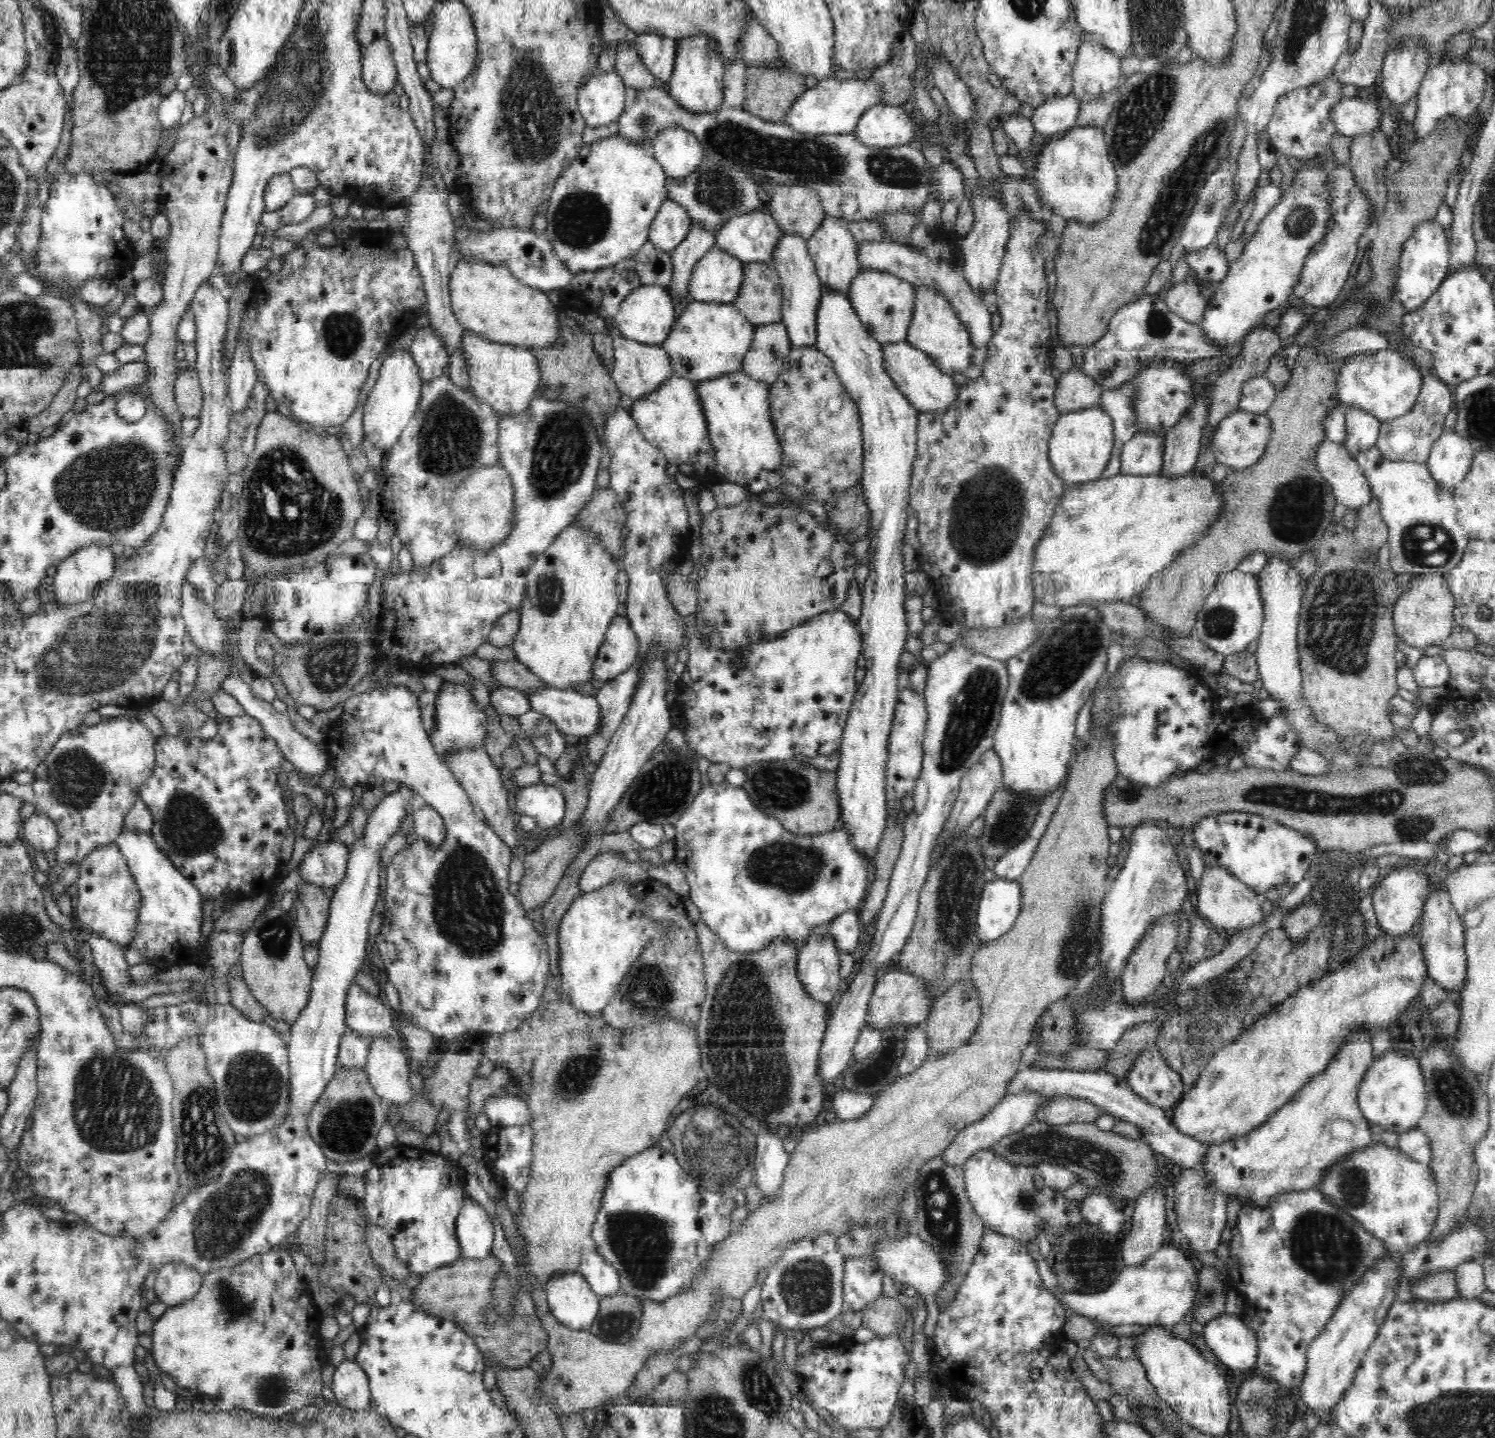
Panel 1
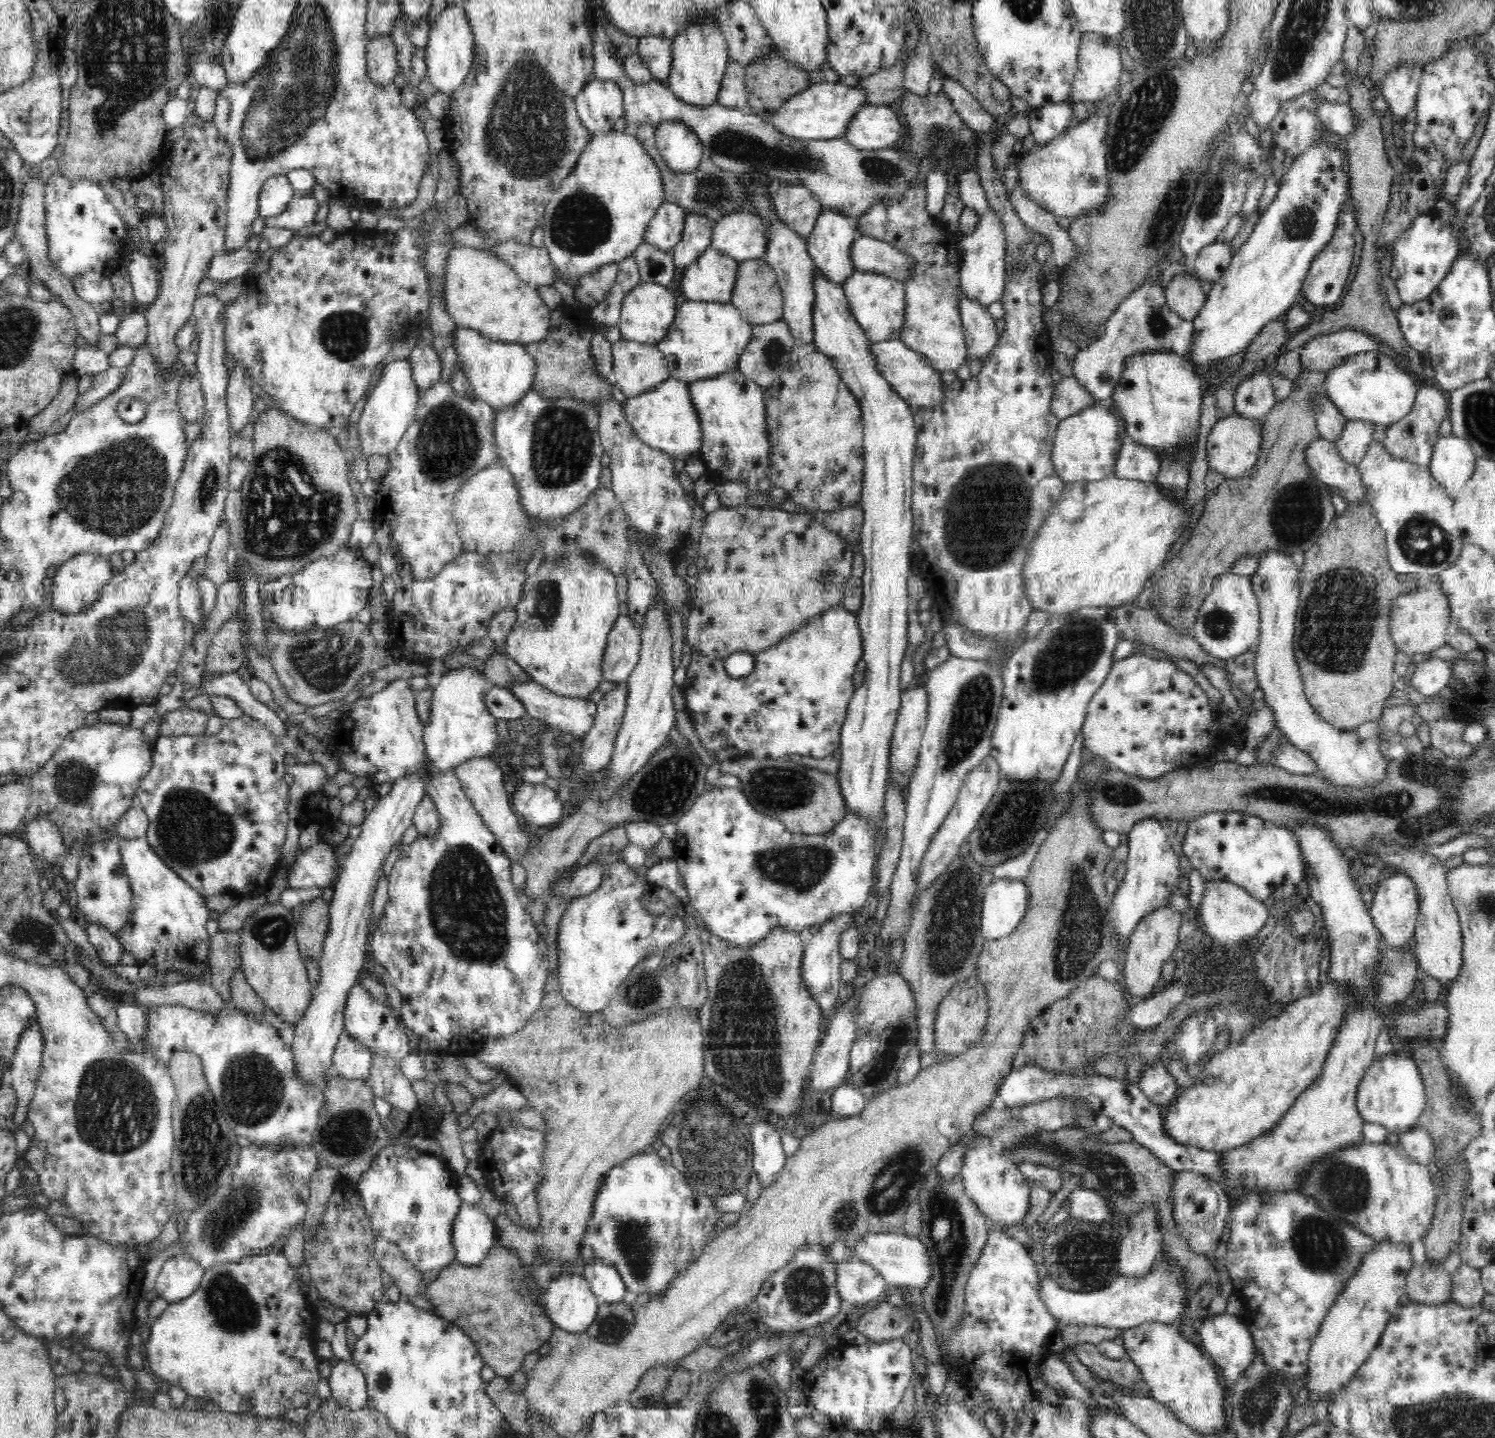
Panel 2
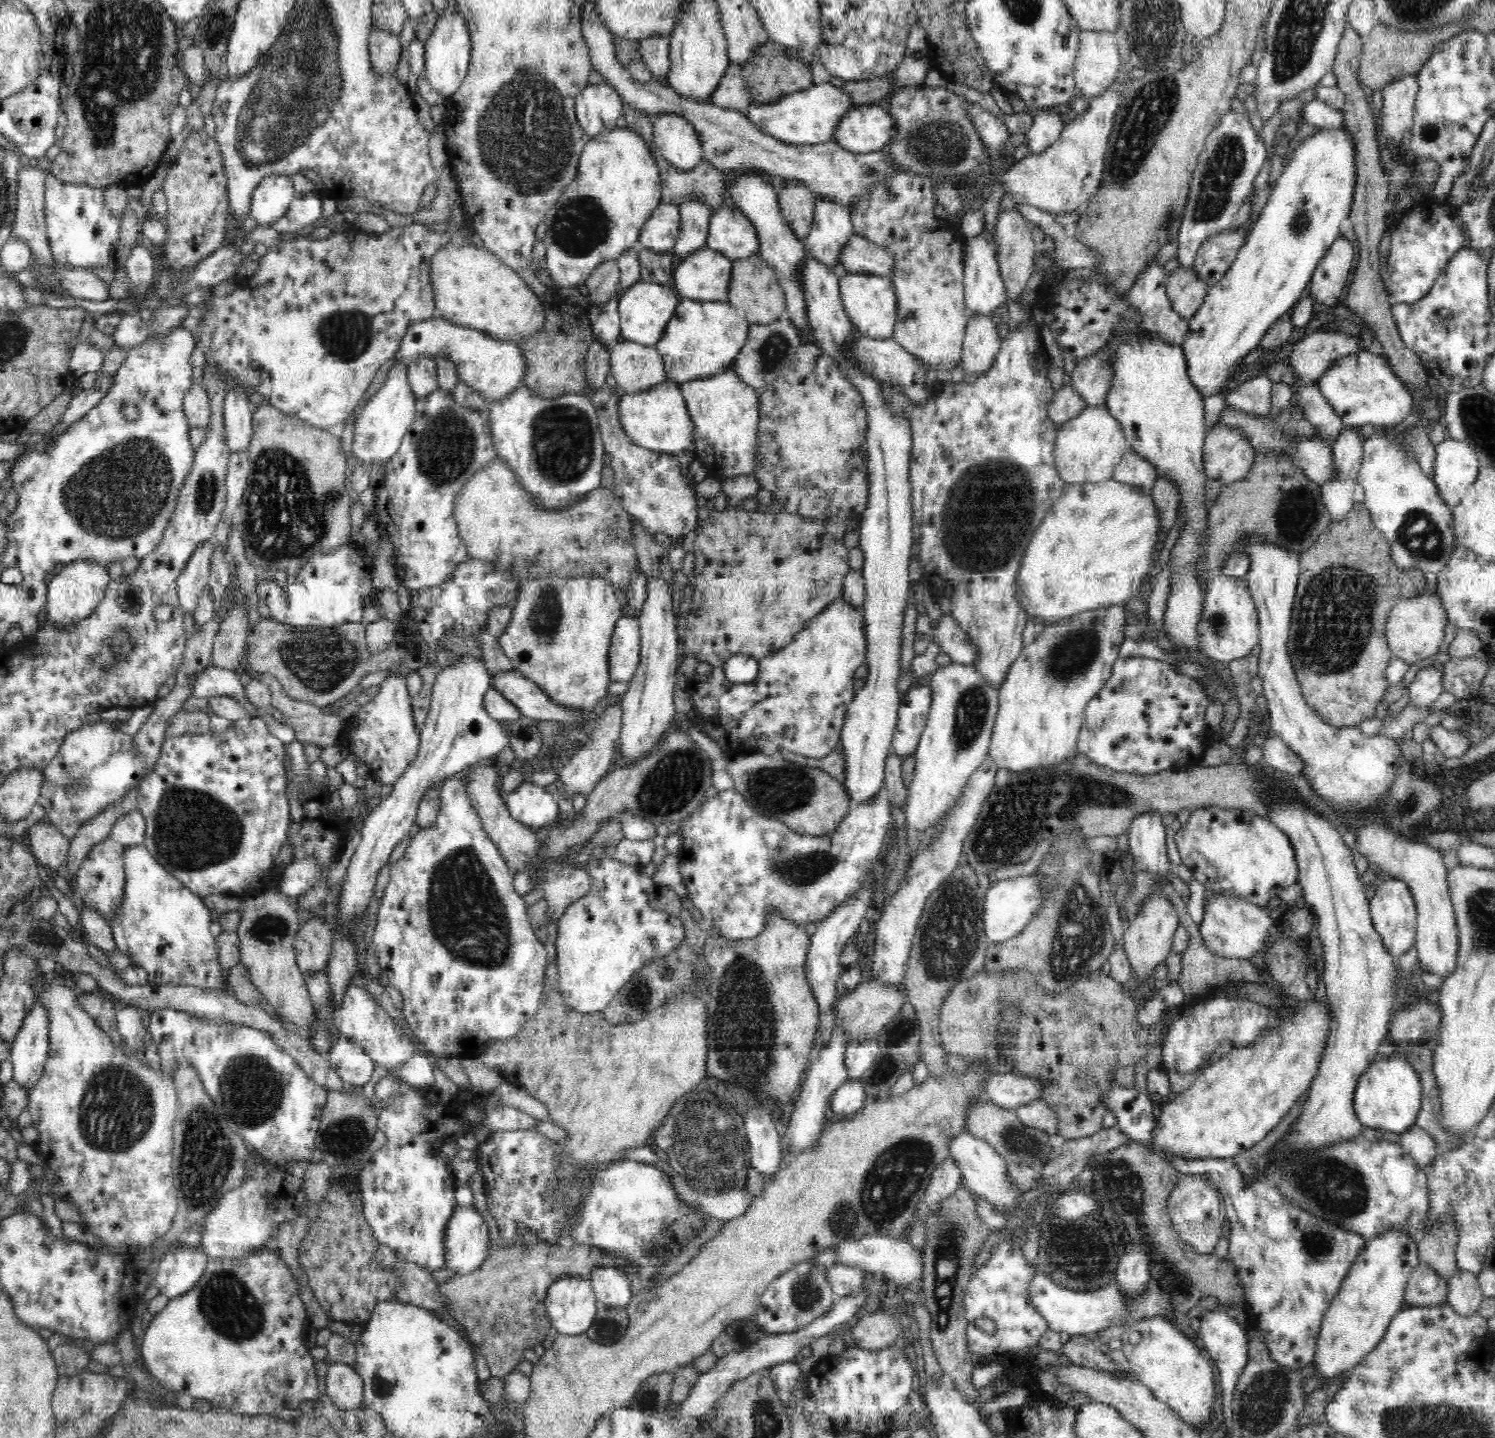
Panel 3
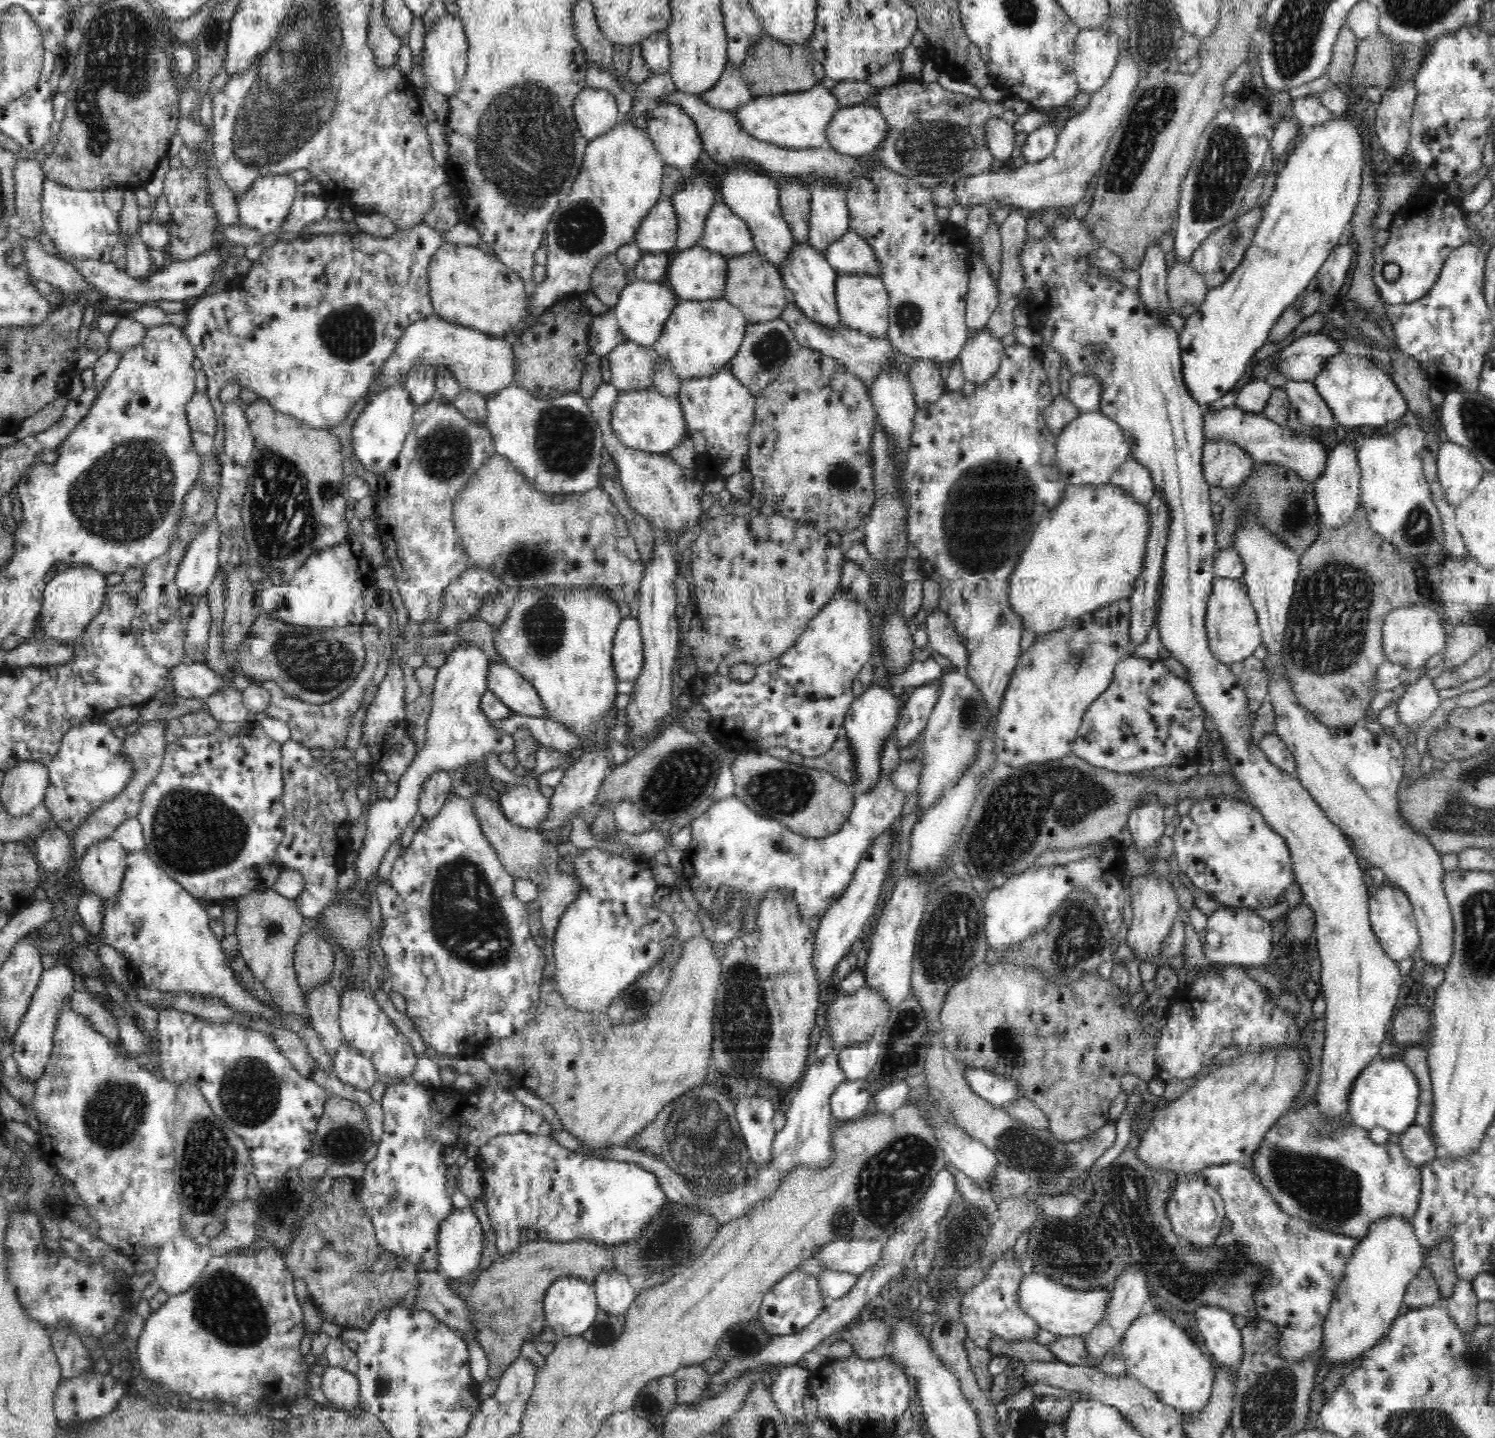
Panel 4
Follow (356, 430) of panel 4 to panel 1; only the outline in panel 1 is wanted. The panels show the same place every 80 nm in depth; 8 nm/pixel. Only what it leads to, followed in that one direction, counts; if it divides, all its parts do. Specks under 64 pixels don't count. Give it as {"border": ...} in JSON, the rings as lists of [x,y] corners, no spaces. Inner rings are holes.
{"border":[[[394,350],[384,360],[379,377],[363,405],[364,435],[374,448],[385,452],[391,449],[418,410],[424,384],[419,372],[409,351]]]}

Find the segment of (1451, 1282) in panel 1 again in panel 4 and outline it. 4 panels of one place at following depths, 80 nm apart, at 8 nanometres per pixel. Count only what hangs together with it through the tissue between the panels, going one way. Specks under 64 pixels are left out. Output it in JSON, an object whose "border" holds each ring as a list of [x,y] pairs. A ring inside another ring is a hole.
{"border":[[[1424,1266],[1417,1272],[1417,1276],[1410,1282],[1404,1294],[1404,1302],[1410,1308],[1439,1304],[1440,1291],[1436,1287],[1436,1281],[1434,1281],[1430,1268]]]}

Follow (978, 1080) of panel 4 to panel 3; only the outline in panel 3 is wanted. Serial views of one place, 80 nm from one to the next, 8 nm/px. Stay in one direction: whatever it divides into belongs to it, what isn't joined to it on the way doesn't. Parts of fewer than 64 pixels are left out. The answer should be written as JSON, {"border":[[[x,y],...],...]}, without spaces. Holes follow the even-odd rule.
{"border":[[[1013,1071],[994,1073],[986,1082],[982,1081],[981,1086],[985,1083],[985,1100],[1006,1109],[1015,1109],[1038,1099],[1045,1087],[1041,1080]]]}

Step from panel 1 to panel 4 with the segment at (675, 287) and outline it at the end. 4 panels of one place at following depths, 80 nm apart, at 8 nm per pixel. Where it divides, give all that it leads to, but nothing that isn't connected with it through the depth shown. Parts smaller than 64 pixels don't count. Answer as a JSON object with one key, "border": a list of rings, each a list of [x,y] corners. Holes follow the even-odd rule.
{"border":[[[694,173],[682,188],[671,196],[671,203],[678,217],[675,250],[686,250],[698,245],[706,217],[717,201],[717,191],[703,173]]]}

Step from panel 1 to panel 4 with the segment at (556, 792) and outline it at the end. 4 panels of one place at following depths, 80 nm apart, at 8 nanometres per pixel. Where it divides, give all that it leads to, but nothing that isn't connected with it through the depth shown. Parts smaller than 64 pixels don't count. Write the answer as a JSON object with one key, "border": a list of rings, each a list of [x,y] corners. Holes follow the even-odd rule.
{"border":[[[529,783],[510,786],[499,802],[504,817],[516,826],[534,828],[550,814],[550,799]]]}

